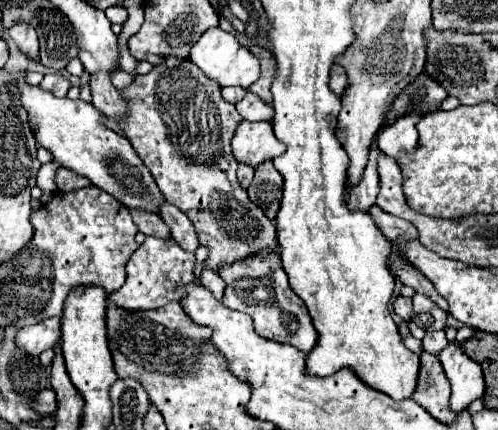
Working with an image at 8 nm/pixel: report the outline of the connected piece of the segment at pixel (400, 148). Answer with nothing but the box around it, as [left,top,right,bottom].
[377,116,419,160]

